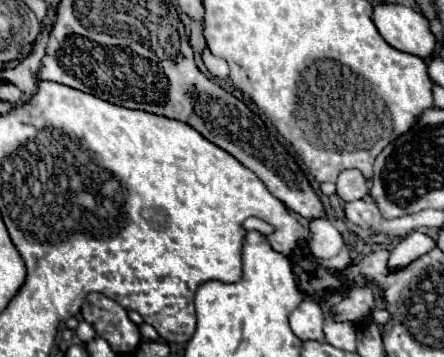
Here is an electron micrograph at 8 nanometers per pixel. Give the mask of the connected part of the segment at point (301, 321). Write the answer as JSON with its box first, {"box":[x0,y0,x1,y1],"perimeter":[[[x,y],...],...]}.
{"box":[290,301,324,341],"perimeter":[[[302,301],[294,313],[290,315],[290,327],[294,335],[302,341],[324,341],[322,333],[322,311],[320,309],[306,309],[306,301]]]}

